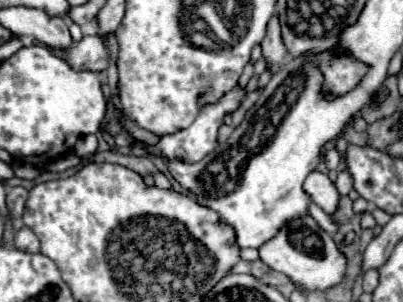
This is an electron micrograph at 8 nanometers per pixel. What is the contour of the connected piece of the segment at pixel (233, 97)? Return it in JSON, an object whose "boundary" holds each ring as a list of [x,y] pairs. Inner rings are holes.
{"boundary":[[[234,88],[230,90],[226,96],[222,96],[222,100],[218,100],[218,104],[208,104],[202,108],[202,112],[196,116],[194,124],[176,132],[176,134],[168,134],[168,136],[162,136],[160,142],[156,146],[150,146],[150,148],[142,148],[142,146],[132,146],[132,154],[136,156],[152,156],[152,154],[160,154],[160,156],[166,156],[170,160],[178,158],[178,160],[184,160],[184,162],[198,162],[202,160],[206,154],[210,154],[216,146],[218,146],[218,140],[216,140],[216,132],[218,128],[222,126],[222,118],[226,114],[232,114],[244,100],[246,96],[246,90],[242,88]]]}

